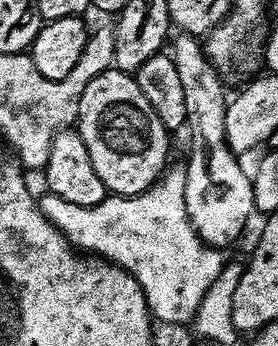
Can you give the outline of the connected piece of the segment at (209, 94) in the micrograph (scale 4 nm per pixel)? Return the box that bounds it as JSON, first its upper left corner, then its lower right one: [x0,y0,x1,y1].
[171,34,254,250]

